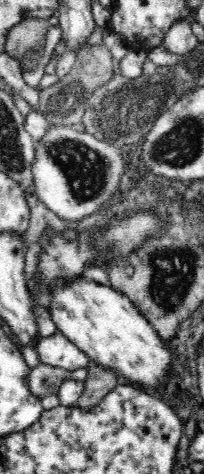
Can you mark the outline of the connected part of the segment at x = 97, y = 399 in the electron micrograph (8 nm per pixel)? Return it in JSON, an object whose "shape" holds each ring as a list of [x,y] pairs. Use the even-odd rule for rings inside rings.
{"shape":[[[93,360],[87,366],[87,378],[85,381],[85,390],[76,402],[76,406],[82,409],[93,408],[101,402],[108,392],[117,385],[122,384],[123,380],[113,369],[98,365]]]}

